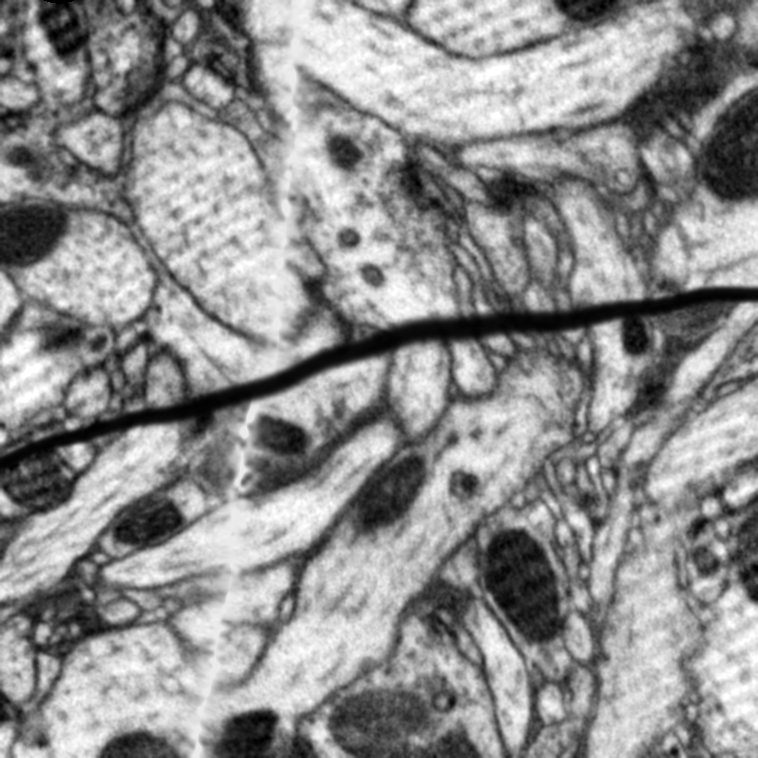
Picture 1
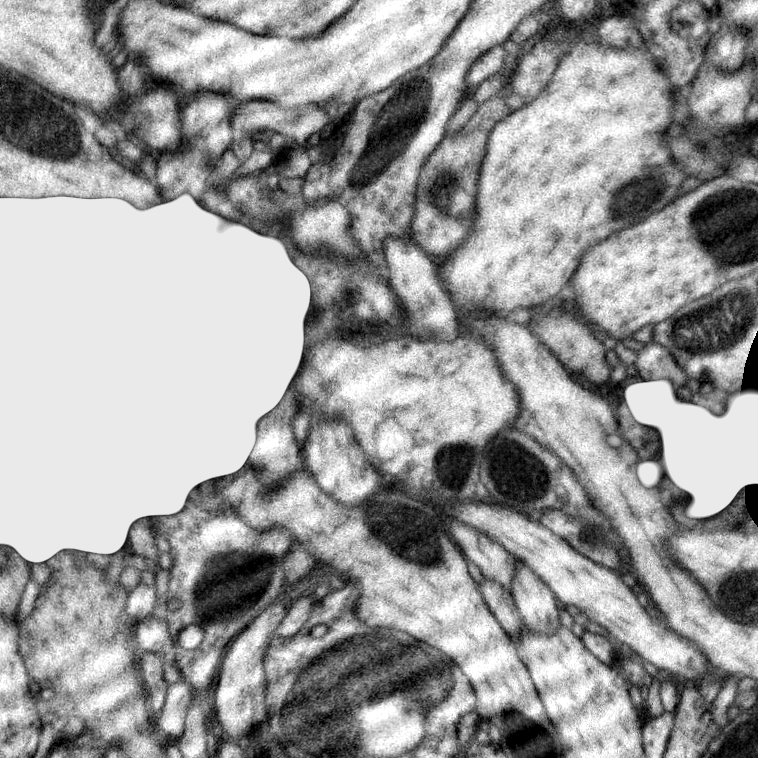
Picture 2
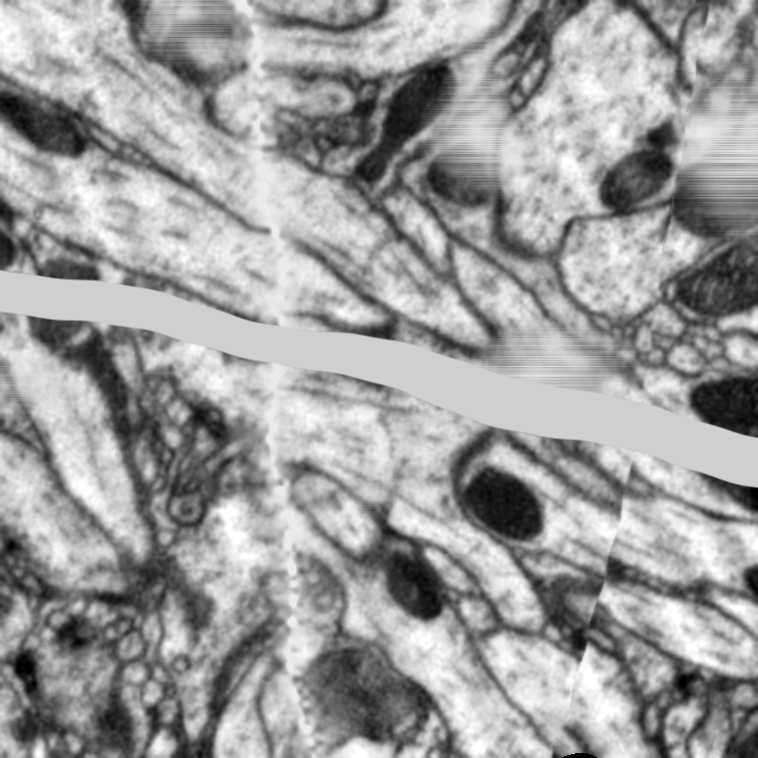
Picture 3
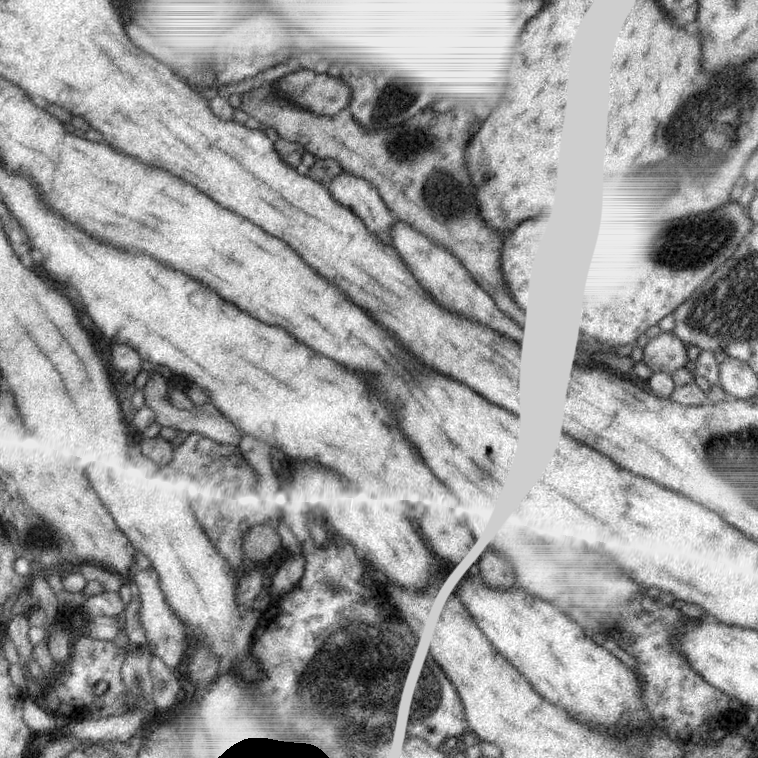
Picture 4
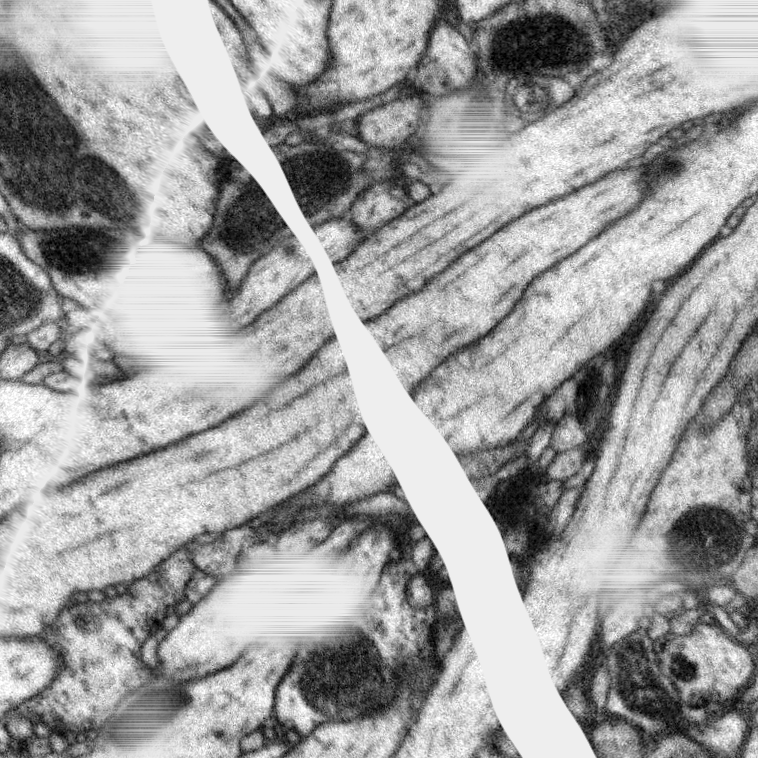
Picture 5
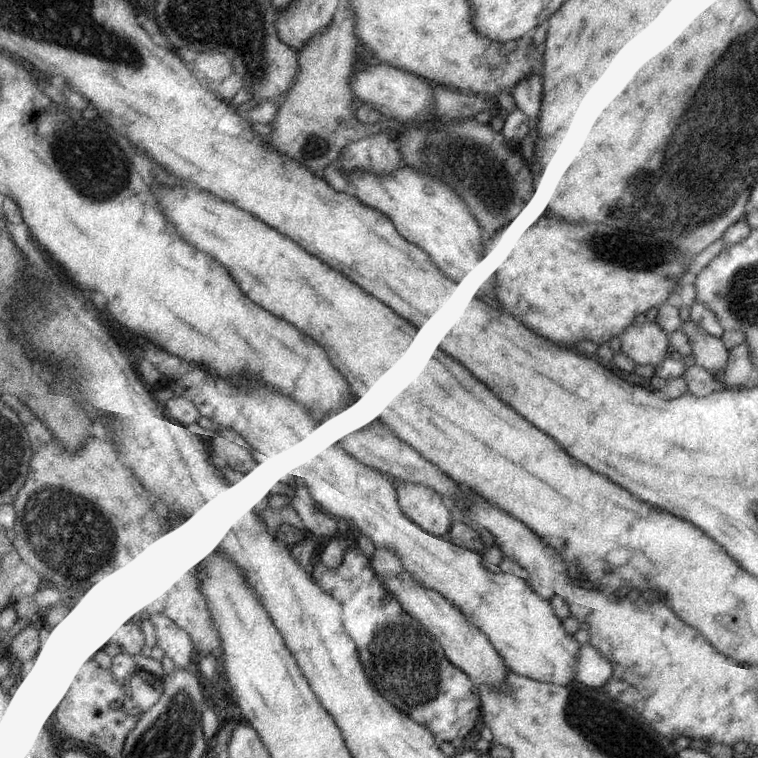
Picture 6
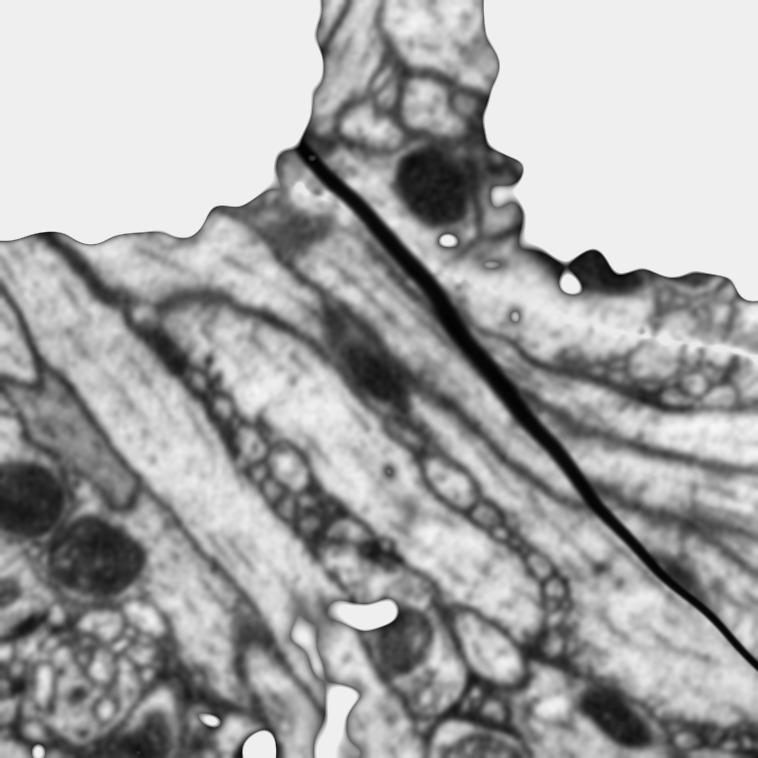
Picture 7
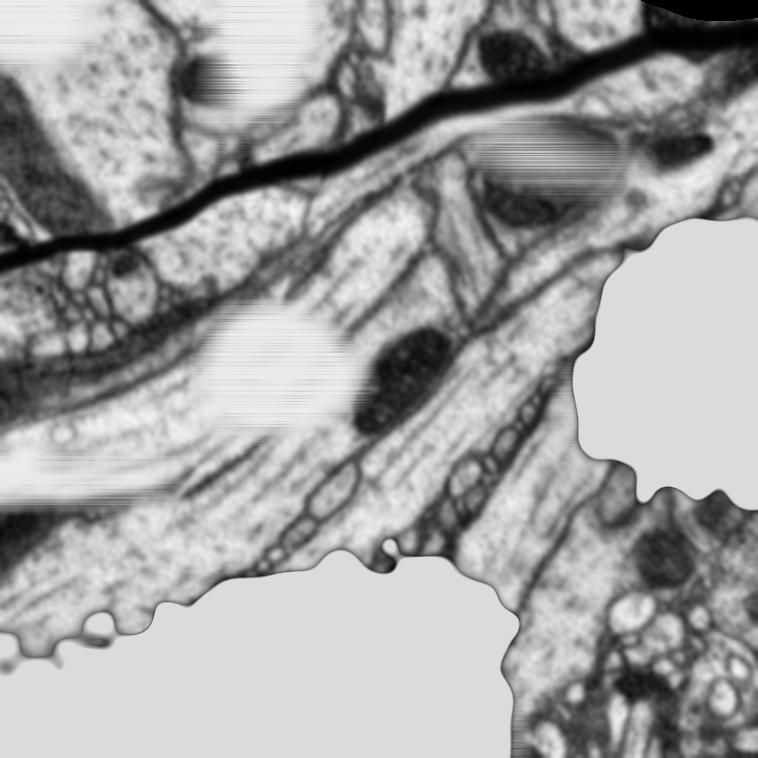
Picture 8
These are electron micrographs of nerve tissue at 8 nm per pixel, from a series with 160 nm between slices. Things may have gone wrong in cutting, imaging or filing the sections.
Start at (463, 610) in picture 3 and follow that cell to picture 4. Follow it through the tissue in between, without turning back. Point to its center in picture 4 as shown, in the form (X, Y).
(495, 573)

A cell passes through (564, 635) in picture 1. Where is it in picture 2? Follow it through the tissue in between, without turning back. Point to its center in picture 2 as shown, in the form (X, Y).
(153, 635)

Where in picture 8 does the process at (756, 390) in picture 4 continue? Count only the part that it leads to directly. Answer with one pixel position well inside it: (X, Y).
(61, 97)

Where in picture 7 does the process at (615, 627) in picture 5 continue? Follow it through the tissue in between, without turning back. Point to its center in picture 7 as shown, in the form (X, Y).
(143, 616)

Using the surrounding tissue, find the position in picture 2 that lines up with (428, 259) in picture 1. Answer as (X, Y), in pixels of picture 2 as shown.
(318, 218)

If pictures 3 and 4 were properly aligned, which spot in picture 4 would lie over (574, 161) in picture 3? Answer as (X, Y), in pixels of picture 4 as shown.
(538, 162)

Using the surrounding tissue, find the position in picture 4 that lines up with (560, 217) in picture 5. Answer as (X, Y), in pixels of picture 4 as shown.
(183, 210)

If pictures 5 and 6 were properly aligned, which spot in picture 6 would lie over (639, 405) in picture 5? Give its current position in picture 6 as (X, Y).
(98, 392)

